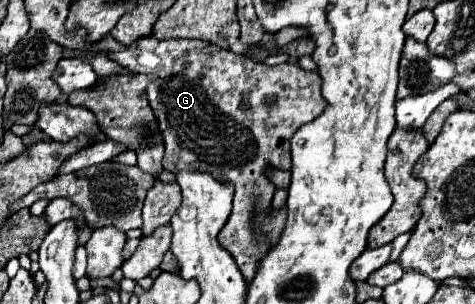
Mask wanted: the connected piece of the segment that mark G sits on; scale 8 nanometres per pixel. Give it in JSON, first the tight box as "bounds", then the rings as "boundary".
{"bounds":[94,34,328,282],"boundary":[[[108,34],[102,38],[102,42],[94,46],[98,50],[108,52],[110,58],[116,60],[118,64],[134,72],[154,76],[154,82],[148,84],[146,96],[156,114],[158,128],[164,136],[164,146],[166,146],[164,170],[172,174],[178,174],[182,170],[210,172],[214,178],[218,178],[218,182],[226,182],[234,186],[232,214],[226,226],[220,230],[218,240],[232,254],[240,272],[250,282],[258,262],[270,250],[268,236],[258,234],[256,222],[254,222],[260,210],[270,208],[270,202],[276,190],[274,184],[266,178],[264,170],[266,166],[272,166],[278,170],[290,170],[290,136],[302,124],[318,118],[326,110],[328,102],[322,98],[320,76],[316,72],[306,72],[296,64],[266,66],[254,60],[248,60],[240,54],[234,54],[232,50],[210,48],[206,42],[198,42],[198,40],[156,40],[148,36],[138,40],[132,46],[124,46]]]}

